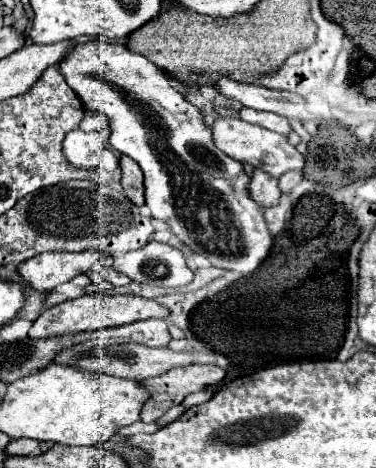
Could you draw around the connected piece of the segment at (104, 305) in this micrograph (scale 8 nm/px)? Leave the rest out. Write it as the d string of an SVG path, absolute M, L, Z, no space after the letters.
M83 294L75 300L65 300L53 308L47 308L41 312L41 316L33 322L33 328L29 330L29 338L41 340L41 338L59 338L65 334L77 334L77 332L93 332L101 328L113 328L131 324L145 318L165 318L167 308L161 306L155 300L139 298L139 296L107 296L107 294Z

